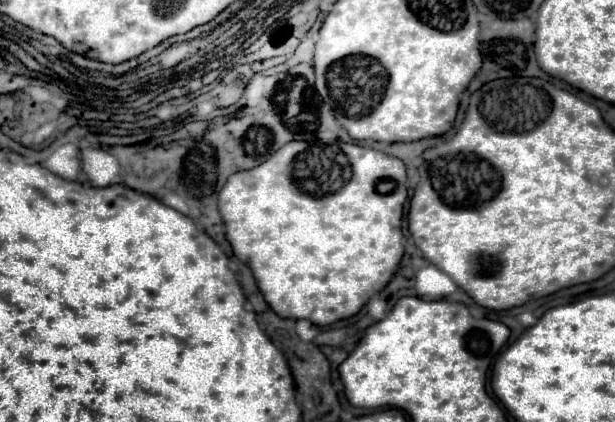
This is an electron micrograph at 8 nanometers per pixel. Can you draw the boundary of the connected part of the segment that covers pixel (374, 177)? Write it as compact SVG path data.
M289 142L283 148L279 148L269 160L263 164L251 168L251 170L241 170L235 172L227 178L223 190L219 192L219 214L225 224L225 234L227 240L235 252L235 256L245 262L255 280L259 290L265 296L265 302L277 312L281 318L307 318L317 326L329 326L341 318L349 318L361 310L361 306L379 290L385 288L385 284L391 280L395 274L399 260L403 256L403 232L401 232L401 214L403 214L403 202L407 198L407 188L405 188L405 164L399 158L393 158L385 152L373 150L373 148L363 148L357 144L345 144L345 142L333 142L333 144L309 144L309 142Z

